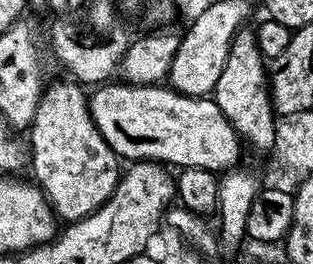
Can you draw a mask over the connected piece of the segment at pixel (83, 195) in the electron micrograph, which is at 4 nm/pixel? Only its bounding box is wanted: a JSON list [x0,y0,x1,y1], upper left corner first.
[30,81,122,224]

